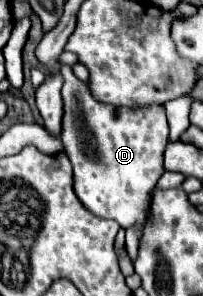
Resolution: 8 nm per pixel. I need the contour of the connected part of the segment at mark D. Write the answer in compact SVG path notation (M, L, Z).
M69 66L61 68L61 74L65 78L63 84L63 102L65 102L65 116L63 116L63 148L71 158L73 164L73 190L81 204L93 212L99 218L111 218L117 220L119 226L129 228L133 224L145 224L149 214L149 198L153 188L157 186L157 180L165 172L163 168L163 152L169 142L169 124L165 118L163 106L149 106L141 110L133 108L115 108L109 104L97 102L89 86L79 82Z

